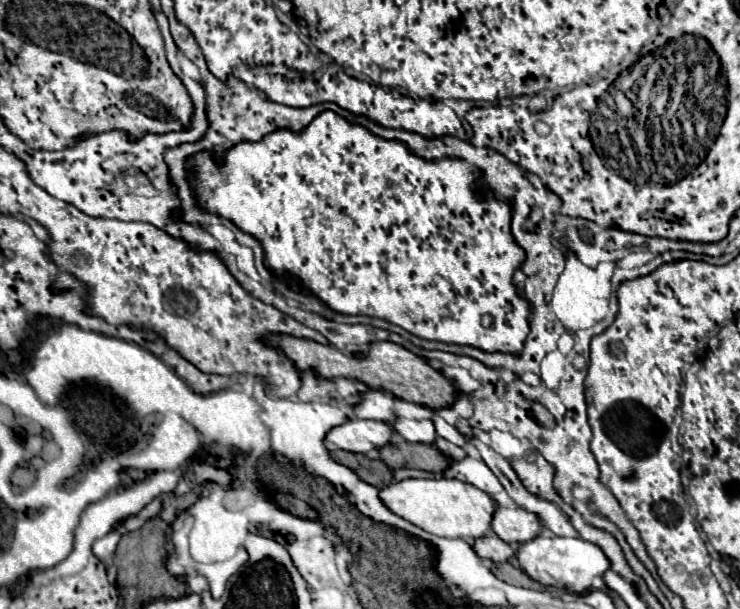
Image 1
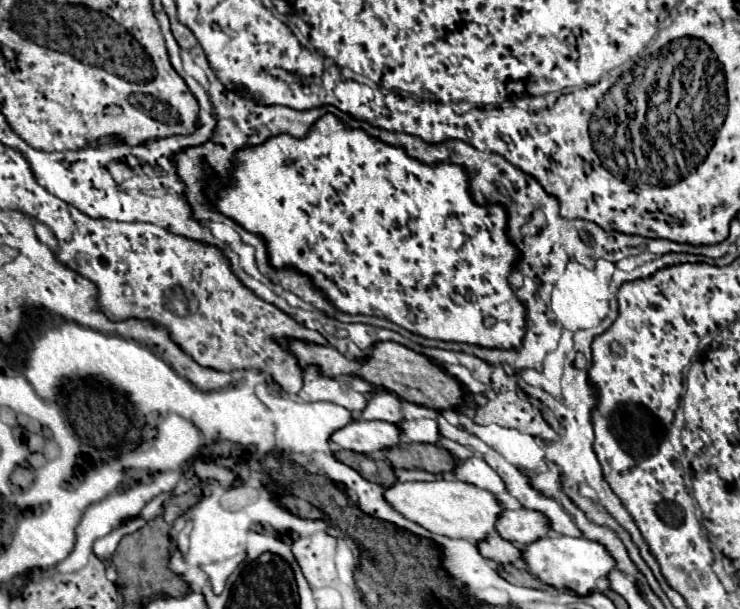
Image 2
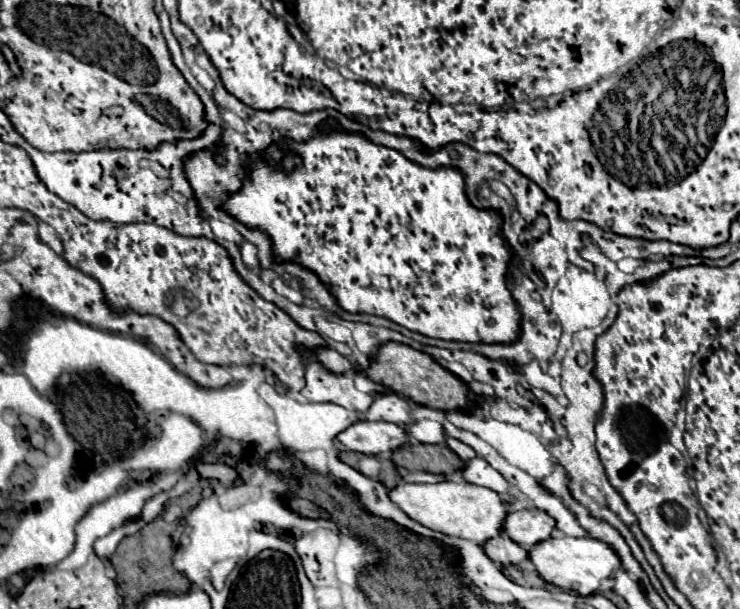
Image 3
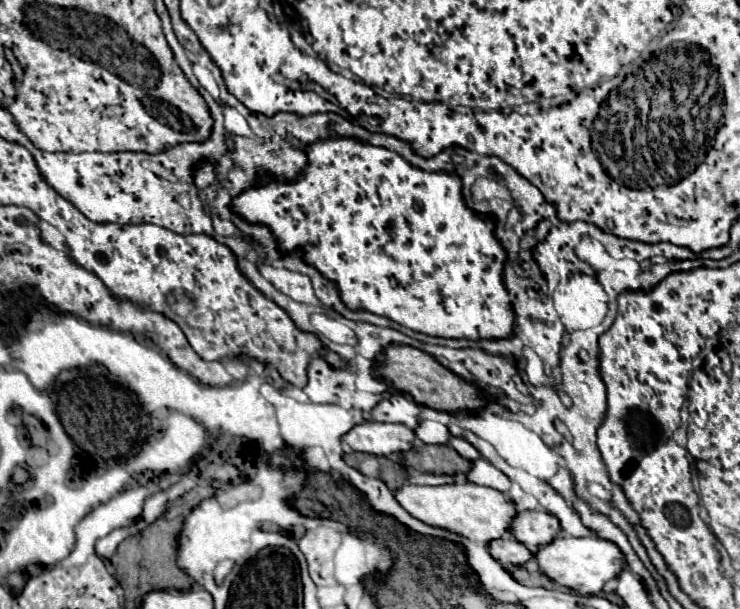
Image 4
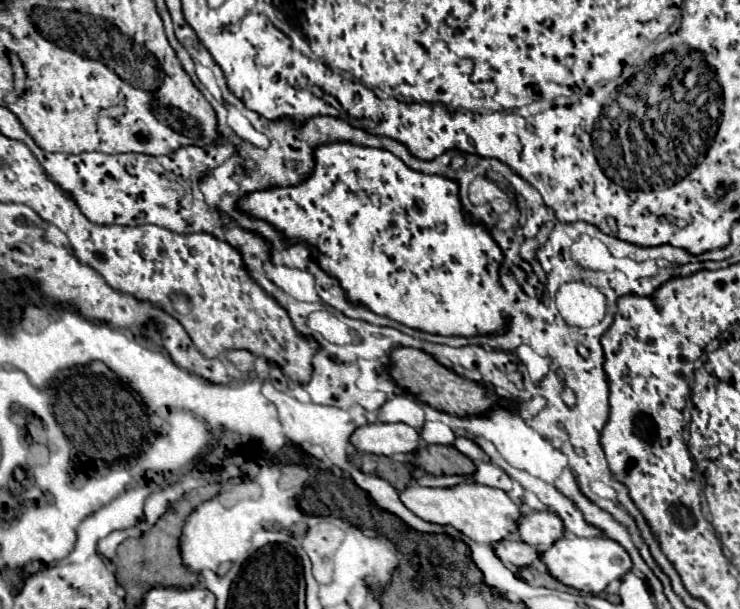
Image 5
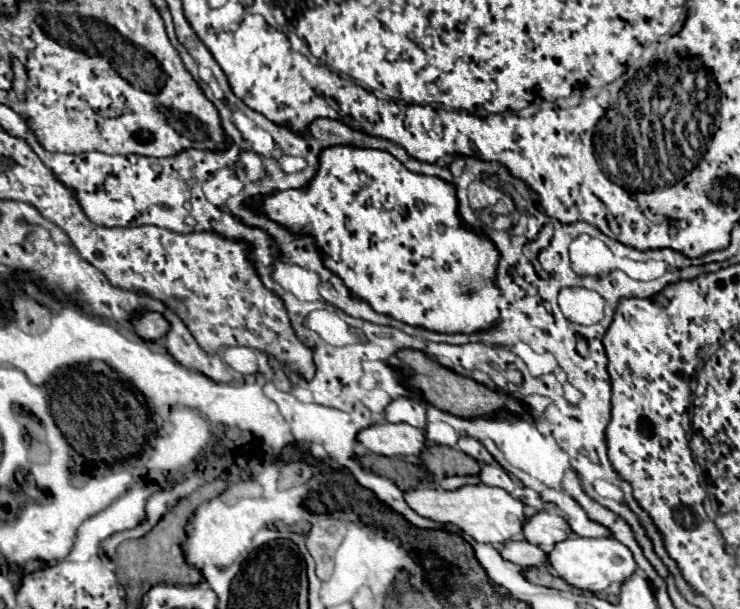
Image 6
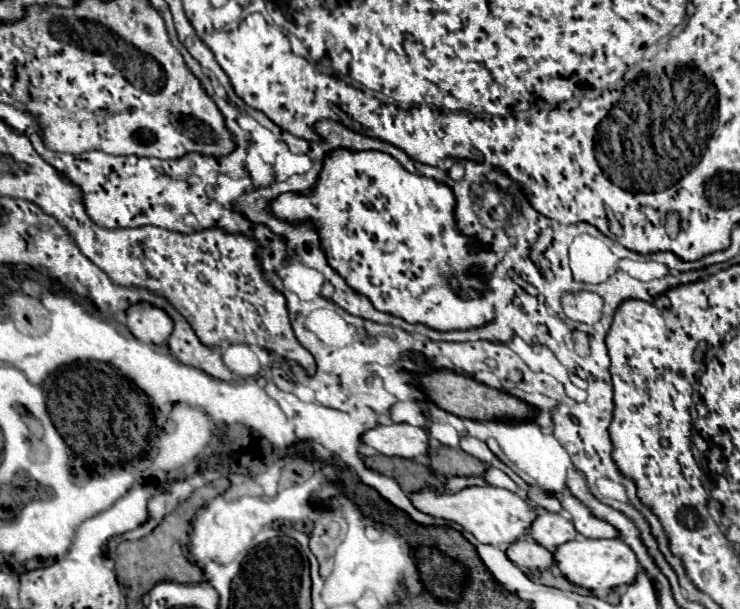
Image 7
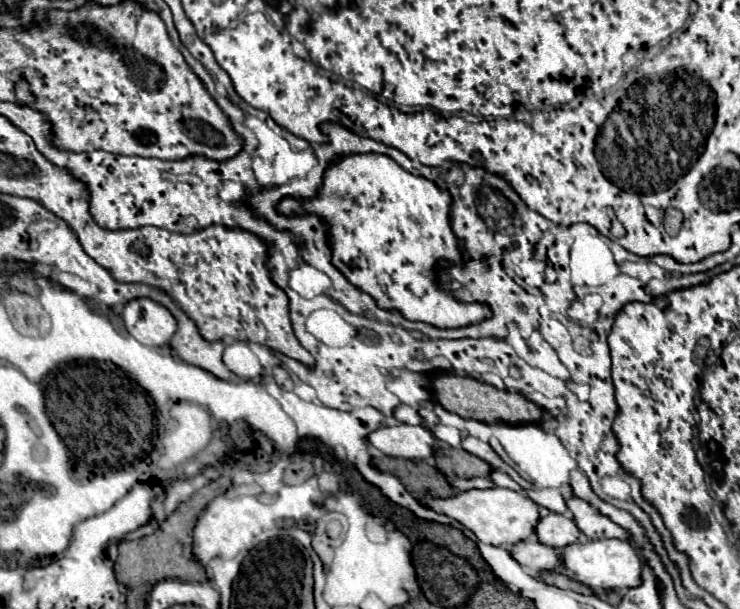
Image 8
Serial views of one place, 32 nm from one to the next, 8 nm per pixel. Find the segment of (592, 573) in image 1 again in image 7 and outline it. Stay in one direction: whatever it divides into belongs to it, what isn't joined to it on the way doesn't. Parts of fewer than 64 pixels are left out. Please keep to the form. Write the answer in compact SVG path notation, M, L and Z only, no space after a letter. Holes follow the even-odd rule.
M576 538L572 542L566 542L556 548L554 552L556 566L560 572L572 580L578 586L584 586L592 592L596 590L610 590L614 586L628 586L634 584L636 574L640 570L640 564L636 560L636 554L628 544L624 544L618 538L612 540L590 540L590 538Z

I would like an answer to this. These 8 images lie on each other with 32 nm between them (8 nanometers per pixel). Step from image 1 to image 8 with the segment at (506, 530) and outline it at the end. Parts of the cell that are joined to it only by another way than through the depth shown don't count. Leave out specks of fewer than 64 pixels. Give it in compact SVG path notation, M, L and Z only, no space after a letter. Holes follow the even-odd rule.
M546 514L540 518L536 526L536 536L542 544L552 546L556 550L566 548L568 544L578 542L580 538L580 528L576 528L576 522L564 514Z

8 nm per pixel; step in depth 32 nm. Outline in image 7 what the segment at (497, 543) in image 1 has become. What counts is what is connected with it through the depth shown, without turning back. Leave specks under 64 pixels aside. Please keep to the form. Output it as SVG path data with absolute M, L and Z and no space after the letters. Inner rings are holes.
M528 536L510 544L506 554L522 570L542 570L542 568L550 568L550 566L556 564L554 562L554 552L536 544L536 540L532 540Z

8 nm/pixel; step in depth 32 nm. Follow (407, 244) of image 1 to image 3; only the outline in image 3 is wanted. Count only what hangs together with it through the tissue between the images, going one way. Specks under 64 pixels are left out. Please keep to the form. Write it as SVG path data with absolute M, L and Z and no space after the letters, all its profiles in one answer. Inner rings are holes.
M328 120L328 126L324 126L326 134L324 136L314 136L308 142L292 142L292 140L282 140L280 146L288 146L296 150L302 156L302 166L298 166L292 174L286 174L282 170L274 170L276 164L282 158L282 150L272 146L266 154L270 156L268 162L254 162L252 164L252 174L244 180L244 186L240 192L228 198L224 204L224 210L244 222L250 228L260 228L270 234L274 242L274 254L276 260L296 260L302 266L314 270L322 282L326 282L332 288L332 294L336 296L338 304L348 310L348 312L366 312L366 314L376 314L384 316L412 332L420 332L424 336L432 338L442 338L442 340L462 340L462 342L512 342L518 338L520 330L520 314L518 306L512 300L512 294L506 286L506 268L510 262L510 248L504 244L500 238L500 222L502 218L494 210L476 210L470 206L466 194L464 194L464 176L456 168L436 168L428 170L422 168L408 158L404 158L400 152L372 144L360 134L348 134L348 132L338 132L334 122Z

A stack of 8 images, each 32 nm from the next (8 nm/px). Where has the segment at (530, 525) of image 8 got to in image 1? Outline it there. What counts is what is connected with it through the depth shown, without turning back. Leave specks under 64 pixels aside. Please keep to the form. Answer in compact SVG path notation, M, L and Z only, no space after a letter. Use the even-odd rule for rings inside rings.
M456 478L392 482L380 490L380 498L394 514L424 528L426 532L444 538L462 538L468 542L482 538L492 530L492 516L498 508L490 494Z

